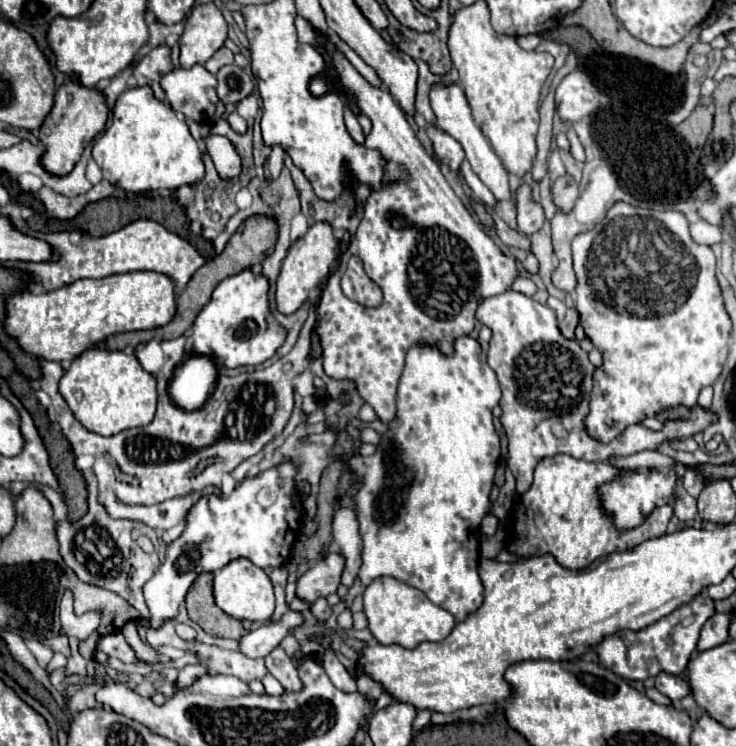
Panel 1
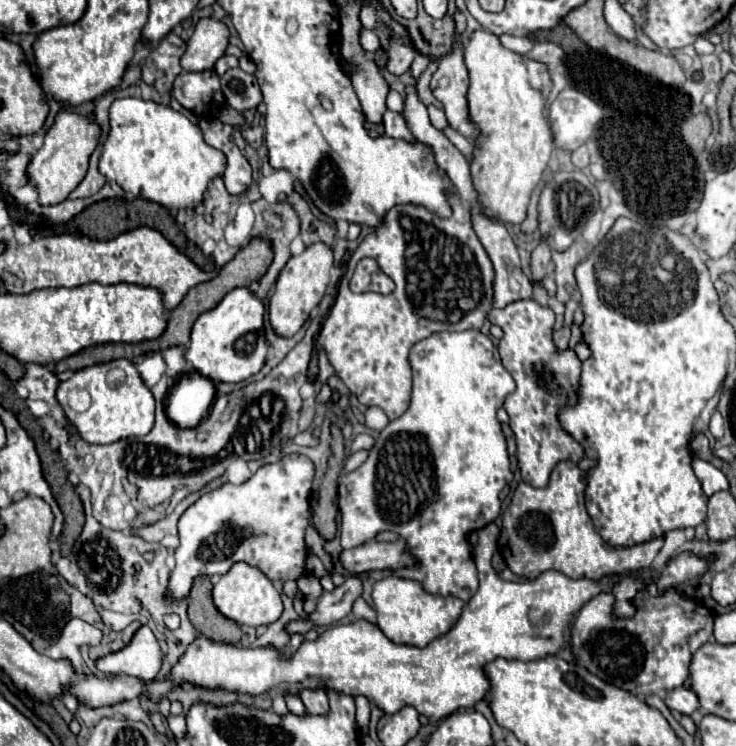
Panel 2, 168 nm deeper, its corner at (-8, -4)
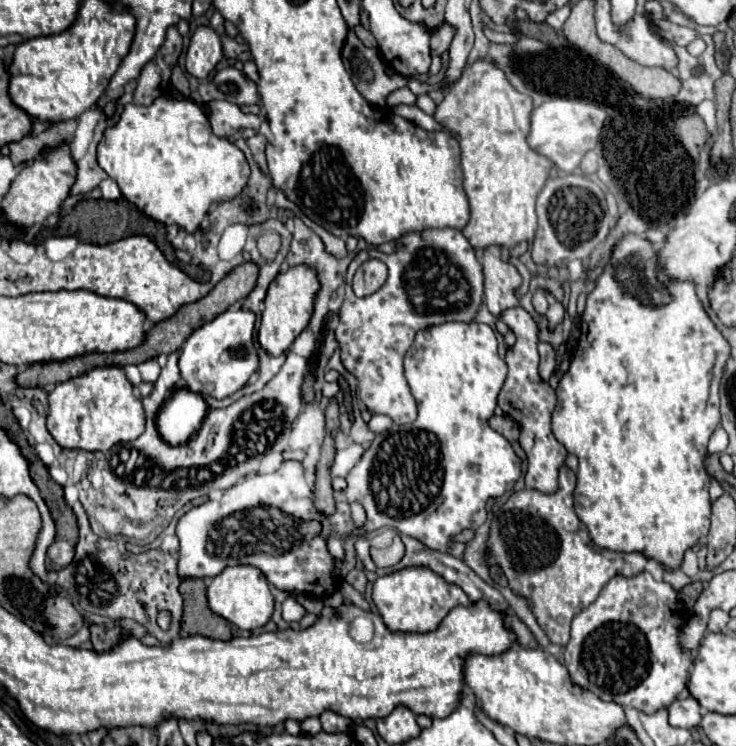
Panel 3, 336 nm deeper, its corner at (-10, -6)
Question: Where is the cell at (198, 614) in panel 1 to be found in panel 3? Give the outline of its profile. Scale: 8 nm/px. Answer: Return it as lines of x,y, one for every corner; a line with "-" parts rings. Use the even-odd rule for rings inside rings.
201,578
181,580
179,590
185,600
185,610
183,610
183,620
181,620
183,632
207,636
207,638
217,638
217,640
231,640
233,638
231,624
209,608
207,586

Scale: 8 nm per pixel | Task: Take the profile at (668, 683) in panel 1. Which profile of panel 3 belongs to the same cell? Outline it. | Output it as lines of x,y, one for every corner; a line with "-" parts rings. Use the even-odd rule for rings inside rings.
687,696
685,700
675,700
667,710
669,710
671,726
693,728
693,726
699,726
699,722
701,722
699,702
693,696

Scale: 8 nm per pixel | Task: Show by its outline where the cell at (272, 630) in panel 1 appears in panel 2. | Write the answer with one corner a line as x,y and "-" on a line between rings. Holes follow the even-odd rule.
347,578
341,586
331,592
325,592
317,598
317,610
311,614
311,620
297,620
287,624
287,632
305,634
313,626
331,626
341,622
345,616
351,614
353,602
361,596
363,586
359,578

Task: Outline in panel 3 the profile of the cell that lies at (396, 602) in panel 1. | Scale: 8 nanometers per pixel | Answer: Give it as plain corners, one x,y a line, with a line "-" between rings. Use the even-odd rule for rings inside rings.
403,568
399,572
377,578
373,584
373,602
389,630
413,634
427,634
437,630
451,608
471,604
459,586
447,584
429,568

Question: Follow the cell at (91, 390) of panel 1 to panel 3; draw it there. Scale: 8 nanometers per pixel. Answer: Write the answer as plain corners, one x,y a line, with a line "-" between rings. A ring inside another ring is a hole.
101,366
79,378
61,382
49,392
47,430
63,448
87,452
109,450
117,442
131,442
143,434
145,410
125,370
121,366

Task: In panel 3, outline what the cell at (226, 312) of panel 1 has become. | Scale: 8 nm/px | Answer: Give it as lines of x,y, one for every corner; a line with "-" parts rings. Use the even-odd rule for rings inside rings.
227,308
223,314
197,328
179,352
179,370
187,388
217,400
241,390
259,368
255,348
255,312
247,308

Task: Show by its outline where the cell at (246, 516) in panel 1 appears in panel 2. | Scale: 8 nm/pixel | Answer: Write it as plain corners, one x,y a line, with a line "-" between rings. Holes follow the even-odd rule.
301,454
283,456
279,462
261,466
251,478
244,479
244,459
236,456
229,465
226,474
243,475
243,484
235,486
229,482
221,488
201,496
193,506
189,506
179,518
179,548
175,550
177,566
169,578
171,598
187,598
195,576
203,574
225,574
235,562
247,562
259,568
269,580
299,580
305,574
307,546
305,546
305,528
311,523
309,516
309,499
315,476
313,462

